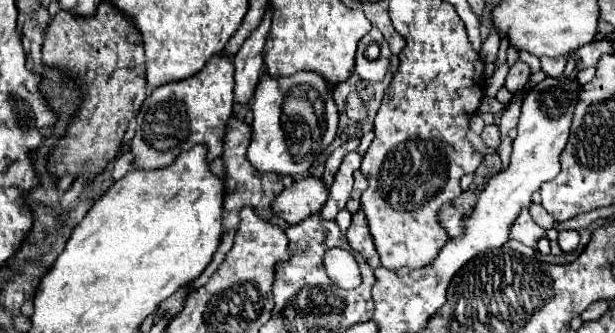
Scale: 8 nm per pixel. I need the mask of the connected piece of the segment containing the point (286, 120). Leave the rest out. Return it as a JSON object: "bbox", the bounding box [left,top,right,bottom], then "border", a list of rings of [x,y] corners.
{"bbox":[247,71,339,175],"border":[[[299,71],[287,77],[269,77],[269,73],[263,73],[253,95],[251,111],[253,111],[253,137],[247,149],[247,157],[257,171],[273,171],[279,175],[303,175],[311,167],[315,157],[323,153],[335,139],[339,121],[331,87],[327,85],[325,93],[325,79],[313,71]]]}

